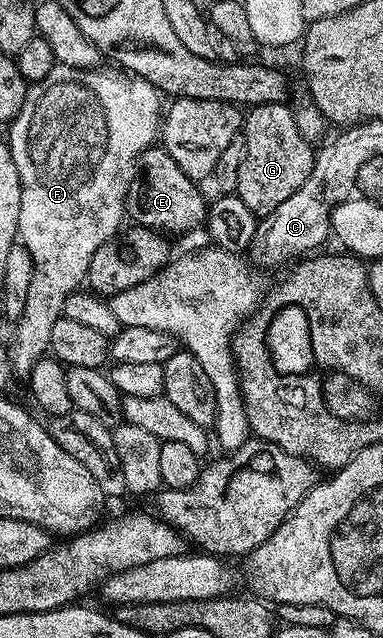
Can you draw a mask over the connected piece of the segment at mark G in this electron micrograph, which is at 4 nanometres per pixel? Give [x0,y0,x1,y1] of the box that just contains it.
[236,103,316,219]

